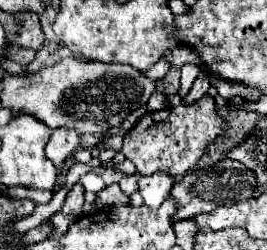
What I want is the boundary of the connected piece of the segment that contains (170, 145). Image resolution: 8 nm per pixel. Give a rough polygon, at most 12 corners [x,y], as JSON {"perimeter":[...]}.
{"perimeter":[[212,96],[146,112],[124,140],[138,172],[186,174],[230,130]]}

